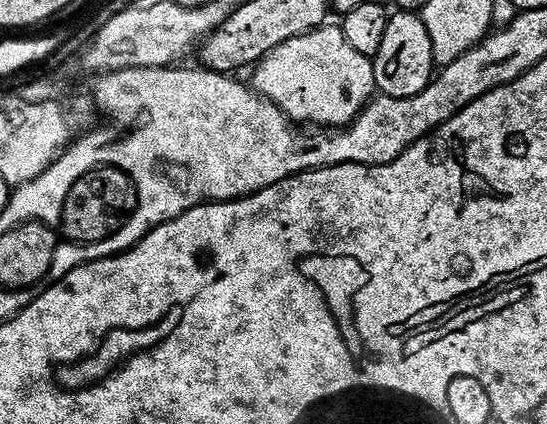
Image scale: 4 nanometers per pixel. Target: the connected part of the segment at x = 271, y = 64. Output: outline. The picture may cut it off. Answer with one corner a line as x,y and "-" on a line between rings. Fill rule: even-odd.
339,25
315,27
311,31
289,37
287,41
281,41
281,45
277,45
272,51
267,52
258,63
254,64
251,73
250,86
263,98
277,104
289,119
295,120
300,125
313,123
329,127
342,127
354,119
355,114
377,91
371,59
357,53
357,49
353,49
353,45
349,45
349,41
345,41
345,33
342,26

